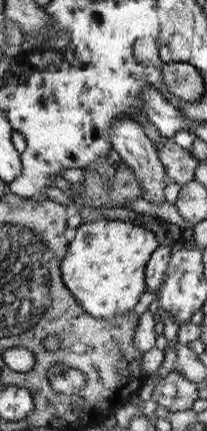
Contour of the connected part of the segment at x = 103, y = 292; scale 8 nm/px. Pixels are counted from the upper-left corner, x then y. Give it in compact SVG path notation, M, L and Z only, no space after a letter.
M101 219L82 222L76 229L76 237L63 261L63 278L68 289L75 294L84 312L94 318L124 317L132 313L132 307L138 303L140 295L146 291L144 285L144 267L152 252L158 248L158 241L152 231L122 220Z

